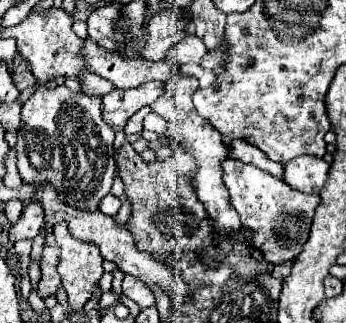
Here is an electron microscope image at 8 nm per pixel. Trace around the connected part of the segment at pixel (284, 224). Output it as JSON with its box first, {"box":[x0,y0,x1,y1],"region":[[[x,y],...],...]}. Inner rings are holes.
{"box":[223,158,319,264],"region":[[[227,158],[223,162],[223,170],[225,170],[223,180],[225,186],[229,188],[231,204],[241,216],[241,224],[255,232],[253,236],[255,248],[261,250],[263,258],[271,264],[295,260],[309,238],[309,228],[311,228],[313,214],[319,206],[319,196],[293,190],[283,180],[241,160]]]}

